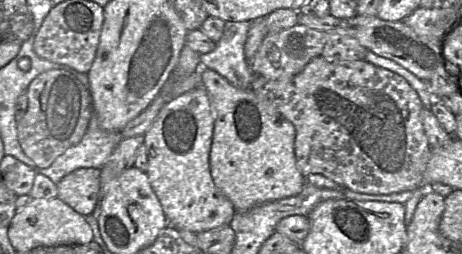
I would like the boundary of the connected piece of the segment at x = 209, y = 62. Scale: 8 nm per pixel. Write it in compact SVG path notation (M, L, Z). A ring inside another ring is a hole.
M251 21L226 22L224 32L216 47L212 52L201 54L200 60L203 68L208 68L218 72L229 83L236 88L251 89L252 70L244 53L247 34L251 26Z

